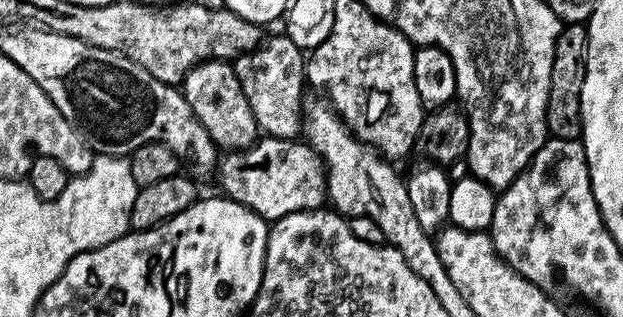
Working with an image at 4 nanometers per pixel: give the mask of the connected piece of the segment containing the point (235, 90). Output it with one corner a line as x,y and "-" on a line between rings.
212,58
209,62
200,62
198,66
192,66
184,82
180,83
179,89
185,95
187,104
191,104
191,112
195,112
199,124
207,128
207,136
211,136
211,140
222,151
246,150
257,141
259,127
251,112
251,104
247,104
247,96
243,96
243,88
239,88
239,76
235,76
232,61

